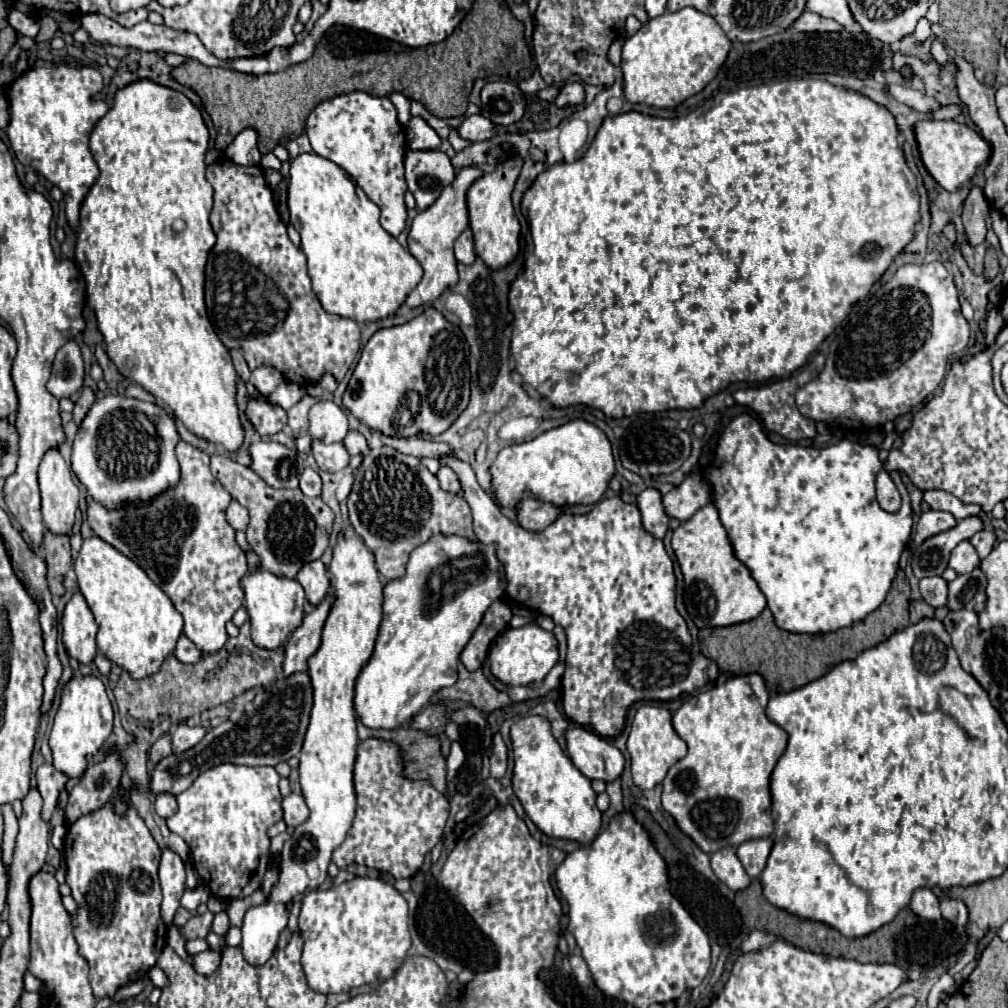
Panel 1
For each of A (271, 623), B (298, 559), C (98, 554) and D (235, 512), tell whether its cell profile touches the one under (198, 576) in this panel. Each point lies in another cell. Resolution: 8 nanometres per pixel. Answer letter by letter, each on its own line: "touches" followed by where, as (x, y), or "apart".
A: touches (241, 587)
B: touches (218, 478)
C: touches (147, 575)
D: touches (226, 518)

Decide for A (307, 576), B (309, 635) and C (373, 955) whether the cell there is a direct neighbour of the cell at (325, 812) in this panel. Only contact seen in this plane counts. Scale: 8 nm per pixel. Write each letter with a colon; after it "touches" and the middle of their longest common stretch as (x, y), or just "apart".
A: touches (329, 579)
B: touches (322, 631)
C: touches (309, 890)

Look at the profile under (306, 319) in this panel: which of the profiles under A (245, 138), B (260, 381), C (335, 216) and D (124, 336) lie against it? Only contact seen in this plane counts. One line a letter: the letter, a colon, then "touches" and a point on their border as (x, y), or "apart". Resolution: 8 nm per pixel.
A: touches (239, 164)
B: touches (271, 366)
C: touches (316, 296)
D: touches (207, 260)

